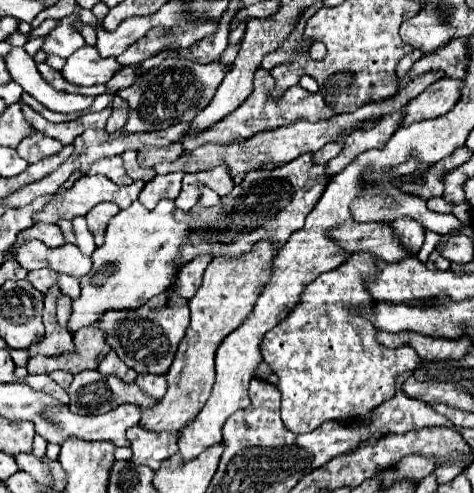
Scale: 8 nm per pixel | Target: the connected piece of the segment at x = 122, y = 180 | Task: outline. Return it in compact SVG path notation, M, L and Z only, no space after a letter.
M112 156L112 158L104 158L92 164L92 168L88 170L88 174L102 174L108 176L114 184L118 186L128 186L132 182L132 178L124 172L122 166L122 156Z

